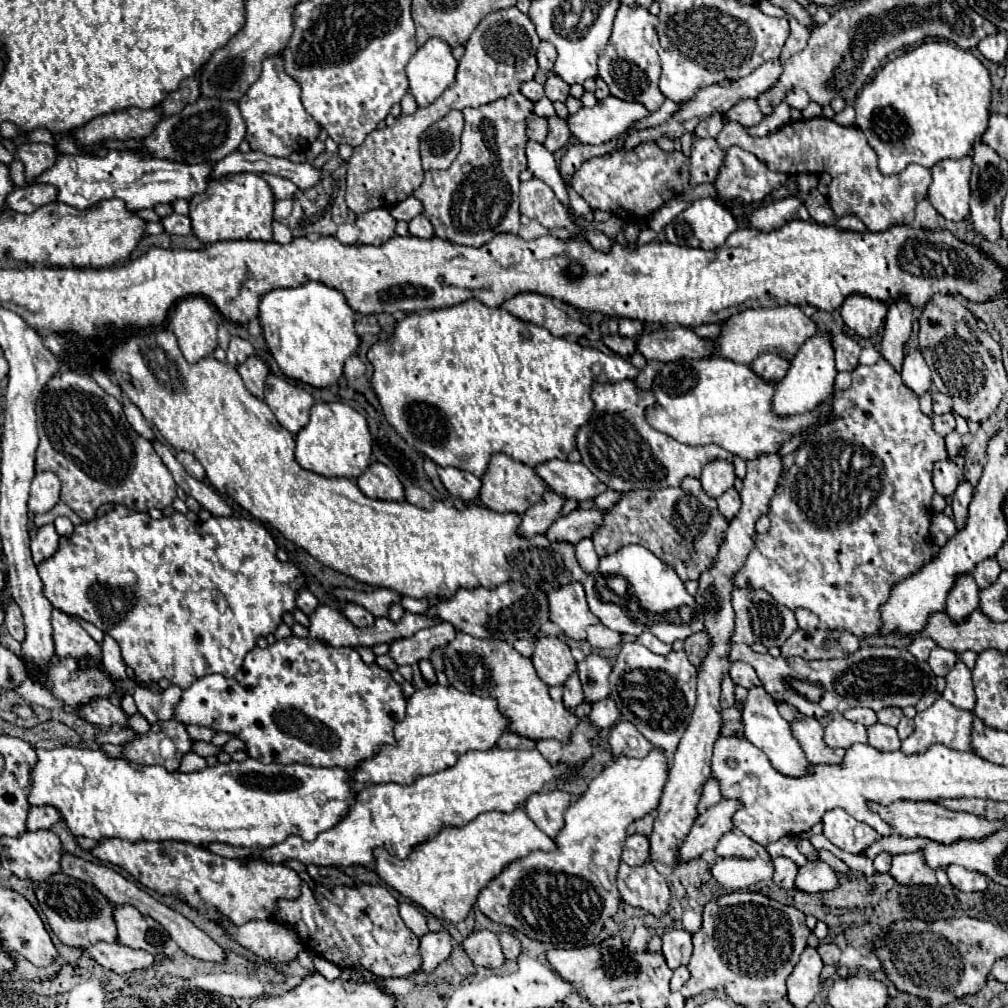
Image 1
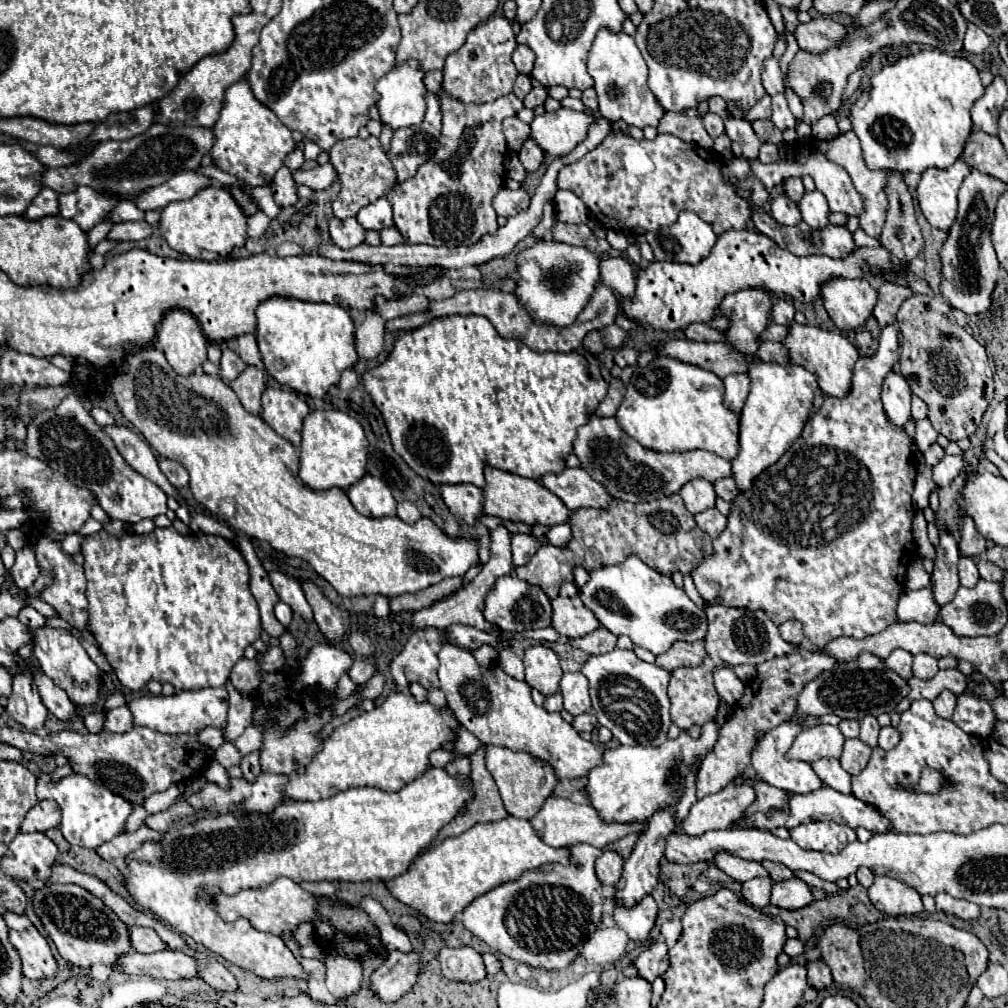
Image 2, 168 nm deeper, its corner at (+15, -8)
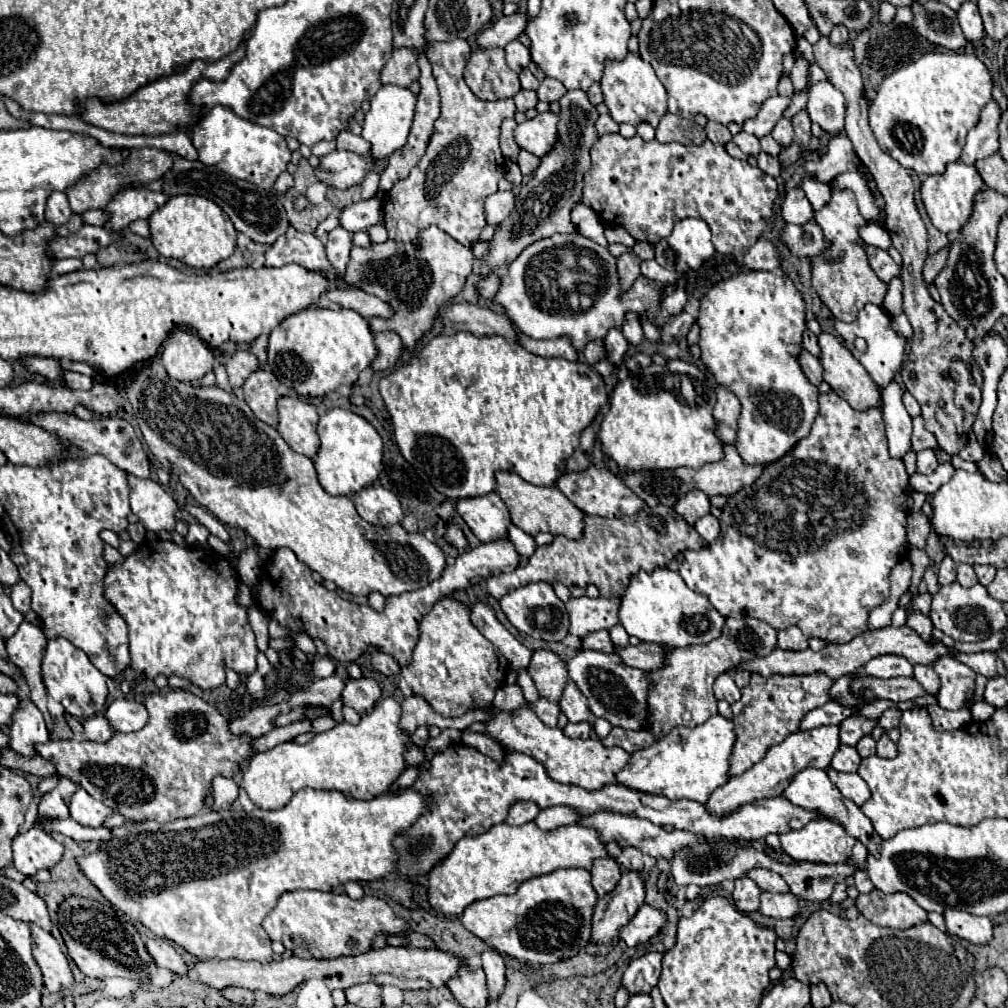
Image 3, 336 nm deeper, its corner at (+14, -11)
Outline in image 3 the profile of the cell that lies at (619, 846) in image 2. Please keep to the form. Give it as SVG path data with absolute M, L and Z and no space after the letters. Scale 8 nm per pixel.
M625 847L623 853L615 861L617 861L621 873L641 871L643 869L643 853L637 847Z

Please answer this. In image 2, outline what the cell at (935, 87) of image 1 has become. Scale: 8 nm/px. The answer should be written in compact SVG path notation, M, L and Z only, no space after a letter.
M923 49L918 54L900 58L896 64L884 66L870 78L870 86L850 108L852 130L860 138L864 162L870 170L886 168L898 172L918 172L926 168L950 168L962 154L964 142L972 130L970 110L984 94L978 70L958 56L948 56L938 49Z

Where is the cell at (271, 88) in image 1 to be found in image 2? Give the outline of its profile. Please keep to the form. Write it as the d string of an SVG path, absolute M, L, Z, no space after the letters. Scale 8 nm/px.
M246 78L232 84L224 96L224 108L220 112L218 122L214 124L216 144L212 148L214 166L224 172L234 174L248 186L264 186L270 184L276 170L282 166L282 160L288 152L296 148L292 132L280 122L280 118L266 108L252 92Z

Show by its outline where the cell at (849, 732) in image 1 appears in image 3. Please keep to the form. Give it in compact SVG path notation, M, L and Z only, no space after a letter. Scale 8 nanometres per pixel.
M823 725L817 729L791 733L779 745L771 747L767 751L767 755L759 763L755 763L751 769L747 769L745 773L741 773L737 777L731 777L725 785L721 785L707 803L709 803L709 807L713 807L713 811L717 811L717 815L725 815L725 811L737 811L737 807L741 807L741 803L753 803L753 799L769 799L769 797L783 795L783 791L789 787L789 783L793 781L793 777L799 771L803 771L807 767L827 769L837 747L839 747L839 727L837 725Z

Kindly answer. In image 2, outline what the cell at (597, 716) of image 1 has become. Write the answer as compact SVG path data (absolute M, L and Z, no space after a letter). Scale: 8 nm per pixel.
M586 712L586 714L580 714L580 716L574 718L574 728L578 732L592 732L596 724L598 722L596 722L596 716L592 712Z

